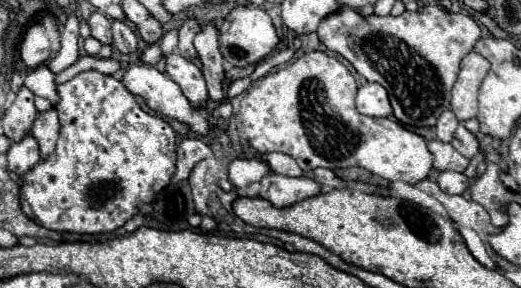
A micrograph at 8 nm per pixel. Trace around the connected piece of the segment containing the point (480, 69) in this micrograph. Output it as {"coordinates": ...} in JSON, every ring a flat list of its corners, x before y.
{"coordinates":[[470,51,462,59,460,75,452,87,452,101,450,101,450,109,454,111,458,121,476,117,476,113,478,113,476,95,478,95,478,87,480,87,482,79,486,77,488,69,490,69,490,63,474,51]]}

